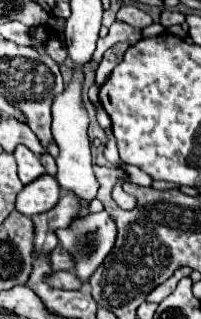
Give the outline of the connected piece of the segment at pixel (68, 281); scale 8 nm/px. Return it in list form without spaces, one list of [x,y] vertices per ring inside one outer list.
[[[52,271],[52,275],[46,275],[44,281],[56,289],[80,289],[82,285],[70,271]]]

